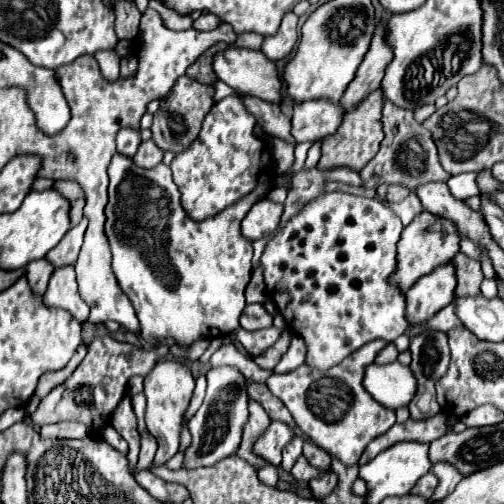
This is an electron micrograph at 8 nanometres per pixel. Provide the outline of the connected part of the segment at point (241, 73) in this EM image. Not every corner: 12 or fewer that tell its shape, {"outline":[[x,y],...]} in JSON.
{"outline":[[229,46],[213,56],[219,80],[239,94],[279,102],[275,62]]}

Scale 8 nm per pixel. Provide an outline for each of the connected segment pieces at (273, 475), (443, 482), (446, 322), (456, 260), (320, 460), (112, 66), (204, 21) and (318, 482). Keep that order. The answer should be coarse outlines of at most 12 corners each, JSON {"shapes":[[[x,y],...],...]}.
{"shapes":[[[277,468],[259,470],[257,476],[263,484],[277,484]],[[449,462],[433,464],[431,472],[439,476],[439,488],[429,502],[451,494],[461,472]],[[455,304],[445,306],[429,322],[429,328],[451,330],[463,326]],[[463,252],[451,258],[455,296],[481,296],[481,264]],[[309,440],[303,456],[311,466],[327,468],[331,456]],[[113,50],[94,55],[103,77],[115,81],[120,60]],[[201,14],[193,22],[195,30],[213,30],[219,18]],[[329,472],[309,482],[315,500],[329,496],[337,486],[337,474]]]}

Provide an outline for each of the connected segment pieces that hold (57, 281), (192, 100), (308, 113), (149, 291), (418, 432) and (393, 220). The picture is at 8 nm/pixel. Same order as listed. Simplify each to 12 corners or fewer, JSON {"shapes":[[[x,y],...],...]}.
{"shapes":[[[73,266],[51,274],[43,304],[71,312],[79,322],[89,308],[77,292]],[[183,76],[153,114],[153,142],[181,152],[213,106],[213,88]],[[329,100],[295,106],[295,144],[337,132],[343,110]],[[113,156],[105,232],[143,340],[239,327],[247,196],[185,216],[169,166]],[[443,412],[409,418],[372,440],[359,466],[401,440],[431,442],[447,432]],[[309,200],[267,242],[307,364],[407,332],[383,200]]]}

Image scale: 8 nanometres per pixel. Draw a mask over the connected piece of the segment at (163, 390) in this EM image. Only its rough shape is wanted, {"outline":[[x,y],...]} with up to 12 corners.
{"outline":[[159,362],[145,376],[153,464],[179,450],[193,394],[189,366]]}

